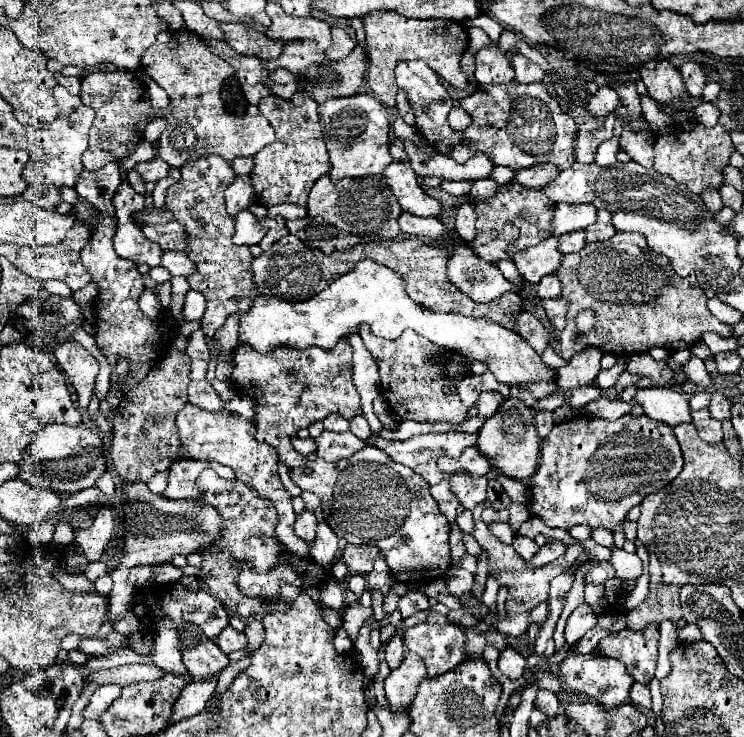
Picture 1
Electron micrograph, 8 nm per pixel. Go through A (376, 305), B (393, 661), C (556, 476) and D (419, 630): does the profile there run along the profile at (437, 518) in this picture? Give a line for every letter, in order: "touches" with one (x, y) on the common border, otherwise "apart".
A: apart
B: apart
C: apart
D: apart

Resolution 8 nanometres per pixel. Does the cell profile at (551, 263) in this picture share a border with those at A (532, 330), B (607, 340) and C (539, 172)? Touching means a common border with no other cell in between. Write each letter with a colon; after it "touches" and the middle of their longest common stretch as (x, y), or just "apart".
A: apart
B: touches (559, 264)
C: apart

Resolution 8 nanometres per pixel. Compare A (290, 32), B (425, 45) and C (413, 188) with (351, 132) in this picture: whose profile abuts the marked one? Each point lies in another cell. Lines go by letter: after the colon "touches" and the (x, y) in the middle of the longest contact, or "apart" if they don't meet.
A: apart
B: touches (381, 101)
C: touches (391, 158)

